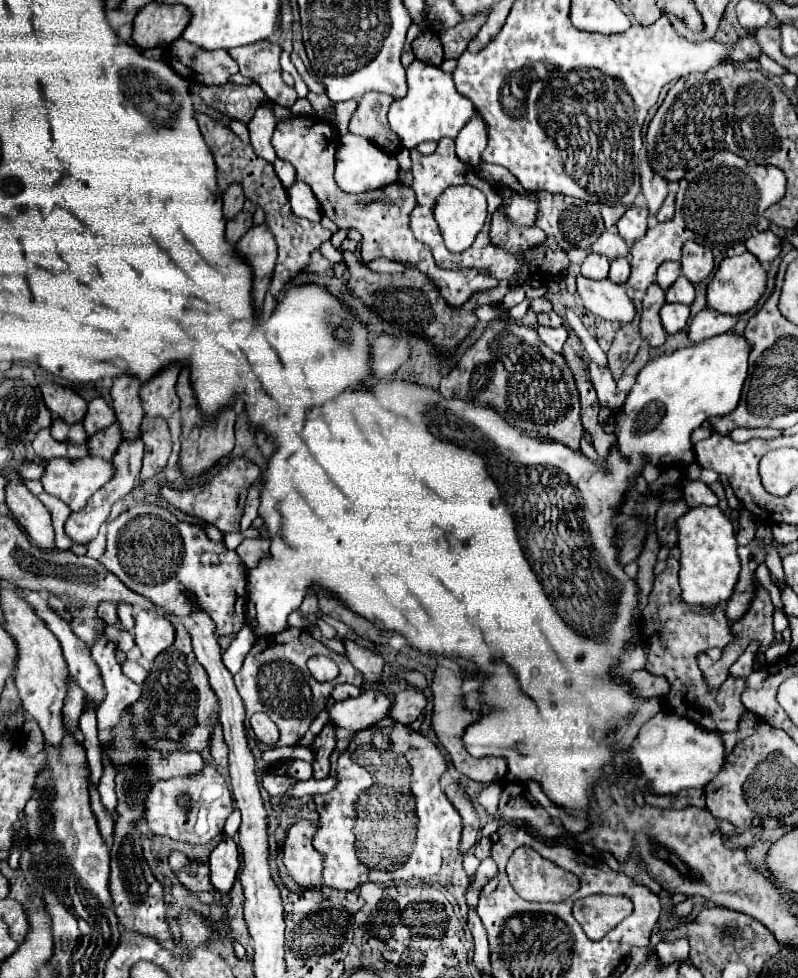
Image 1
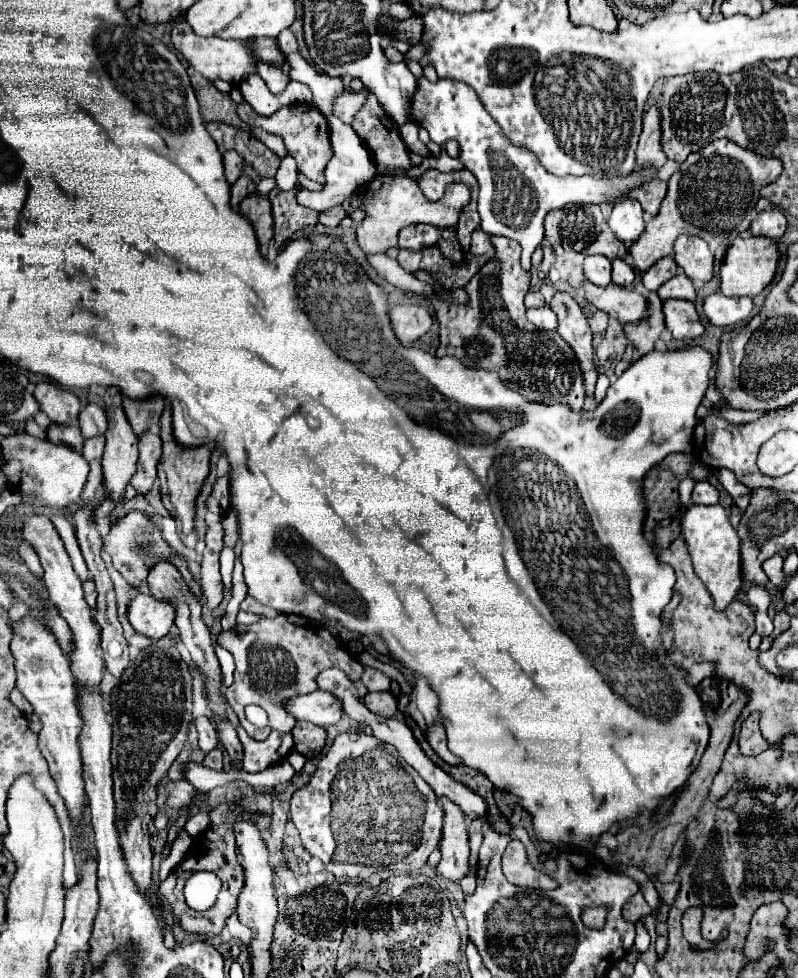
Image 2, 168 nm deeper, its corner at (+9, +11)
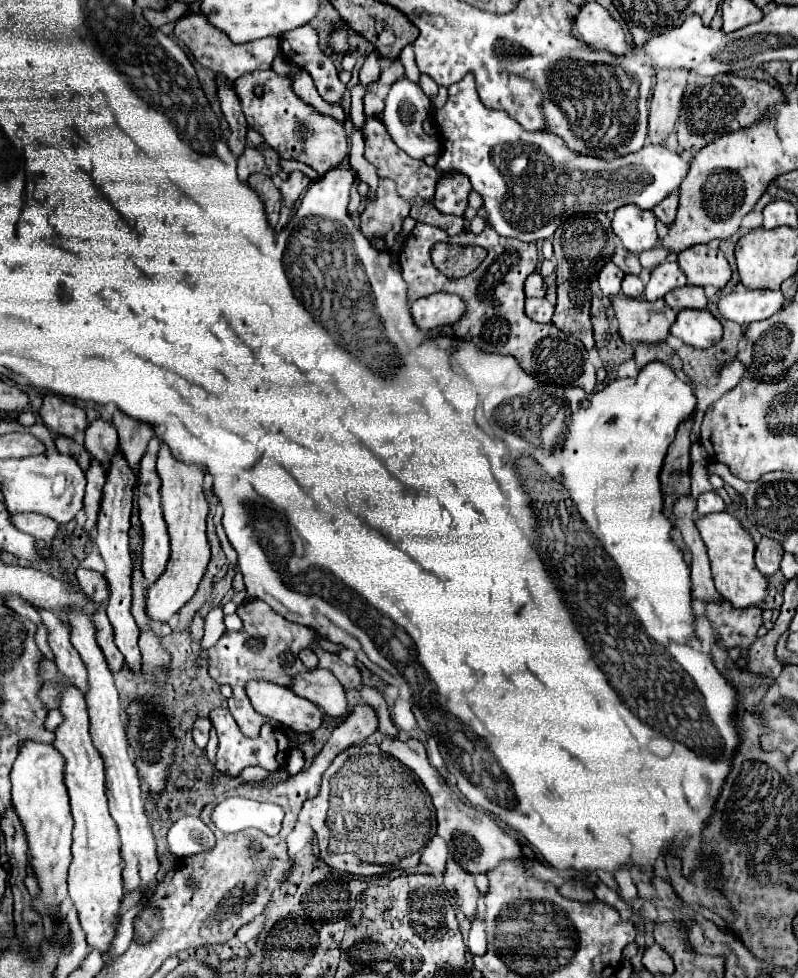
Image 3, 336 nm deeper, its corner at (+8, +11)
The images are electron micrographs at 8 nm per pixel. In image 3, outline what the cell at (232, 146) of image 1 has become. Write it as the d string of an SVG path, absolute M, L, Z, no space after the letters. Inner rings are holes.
M299 171L295 173L289 173L289 177L281 183L279 191L281 191L281 197L283 197L283 203L289 211L295 209L295 203L299 201L299 197L305 193L305 189L309 187L311 179Z

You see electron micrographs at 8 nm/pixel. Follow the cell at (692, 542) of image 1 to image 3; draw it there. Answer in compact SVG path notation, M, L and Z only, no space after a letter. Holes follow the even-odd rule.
M713 491L701 493L697 499L697 509L703 509L703 513L707 513L707 515L699 515L695 519L695 525L701 533L705 547L707 547L707 555L709 555L711 573L713 573L717 593L723 599L727 599L731 605L735 605L737 609L761 603L765 597L767 581L755 567L756 544L753 543L753 537L739 525L739 521L733 515L723 511L725 501L717 493L713 493ZM709 511L721 511L721 513L709 513Z

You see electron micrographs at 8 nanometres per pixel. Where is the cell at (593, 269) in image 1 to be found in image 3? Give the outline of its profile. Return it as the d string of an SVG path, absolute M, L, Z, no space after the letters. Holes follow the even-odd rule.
M611 261L605 263L605 267L601 269L597 281L599 281L599 287L603 291L605 297L613 297L617 293L621 293L621 279L625 277L625 273Z

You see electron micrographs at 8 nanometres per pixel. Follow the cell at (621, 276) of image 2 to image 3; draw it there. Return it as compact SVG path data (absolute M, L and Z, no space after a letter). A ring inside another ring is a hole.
M625 275L623 279L623 295L627 297L637 297L643 293L643 281L637 275Z

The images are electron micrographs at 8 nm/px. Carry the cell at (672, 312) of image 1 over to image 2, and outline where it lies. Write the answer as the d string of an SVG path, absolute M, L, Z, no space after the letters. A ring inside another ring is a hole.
M668 299L664 301L664 315L666 315L666 327L678 341L690 341L698 339L706 333L698 311L694 303L682 301L682 299Z

